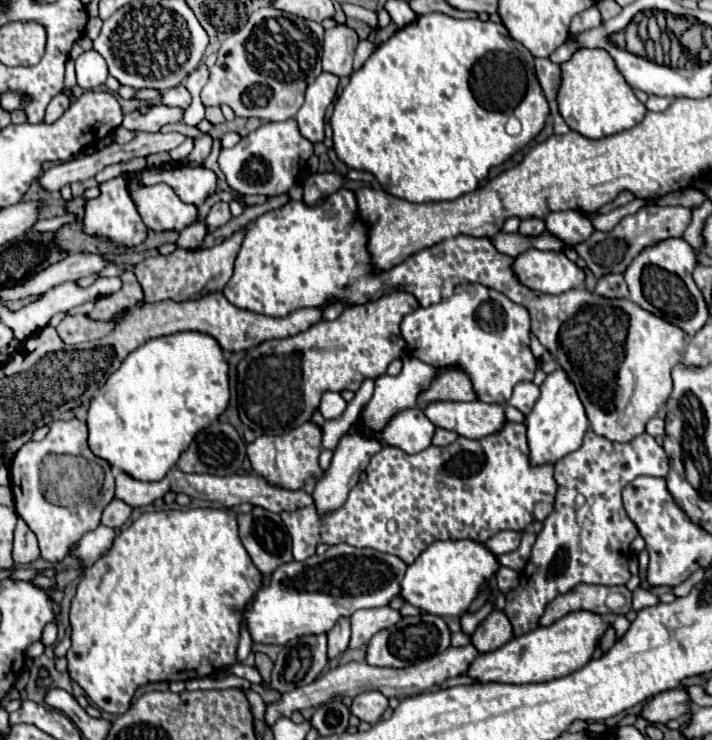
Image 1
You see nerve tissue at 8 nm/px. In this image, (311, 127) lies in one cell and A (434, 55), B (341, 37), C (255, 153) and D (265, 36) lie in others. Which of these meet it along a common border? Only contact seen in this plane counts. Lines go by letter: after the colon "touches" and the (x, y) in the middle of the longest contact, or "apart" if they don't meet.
A: touches (329, 111)
B: touches (331, 73)
C: touches (300, 132)
D: touches (304, 94)

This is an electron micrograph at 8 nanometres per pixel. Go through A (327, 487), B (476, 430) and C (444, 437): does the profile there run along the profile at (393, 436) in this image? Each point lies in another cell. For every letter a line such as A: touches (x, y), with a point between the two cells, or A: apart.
A: touches (377, 439)
B: touches (428, 418)
C: touches (432, 435)

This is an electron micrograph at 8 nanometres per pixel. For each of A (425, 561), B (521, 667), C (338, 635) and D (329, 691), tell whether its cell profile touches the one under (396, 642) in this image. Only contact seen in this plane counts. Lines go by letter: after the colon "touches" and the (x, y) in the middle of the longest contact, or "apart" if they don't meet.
A: touches (434, 614)
B: apart
C: apart
D: touches (407, 665)

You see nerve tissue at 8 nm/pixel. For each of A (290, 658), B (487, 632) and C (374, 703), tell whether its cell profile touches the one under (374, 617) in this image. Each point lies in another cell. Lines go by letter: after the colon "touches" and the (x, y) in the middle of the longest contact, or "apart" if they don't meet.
A: apart
B: apart
C: apart

